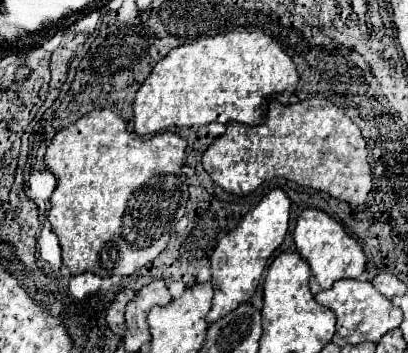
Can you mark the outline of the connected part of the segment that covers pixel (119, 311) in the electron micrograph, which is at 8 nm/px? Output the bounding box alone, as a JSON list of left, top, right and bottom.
[107,292,129,336]

